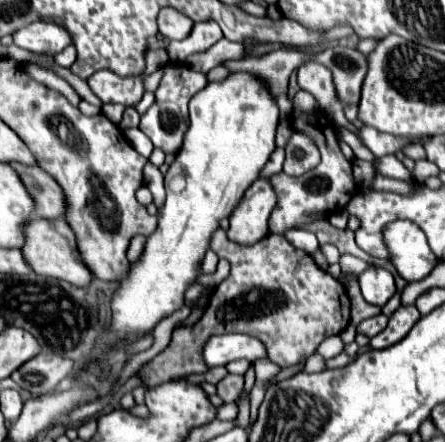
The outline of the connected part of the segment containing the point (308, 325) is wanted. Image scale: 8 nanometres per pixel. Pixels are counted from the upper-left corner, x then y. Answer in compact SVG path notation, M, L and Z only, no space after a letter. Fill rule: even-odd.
M215 230L215 236L211 236L211 250L219 258L227 258L231 262L231 274L213 290L209 308L203 314L203 318L193 326L175 328L169 346L141 368L139 378L143 388L153 388L175 376L203 374L207 370L203 362L203 344L215 334L241 332L241 334L255 336L267 346L269 360L281 368L287 368L297 364L301 358L311 356L327 336L339 334L349 324L351 302L345 286L337 278L333 278L329 272L321 270L307 252L289 244L285 236L265 236L253 246L239 246L227 240L225 230Z

